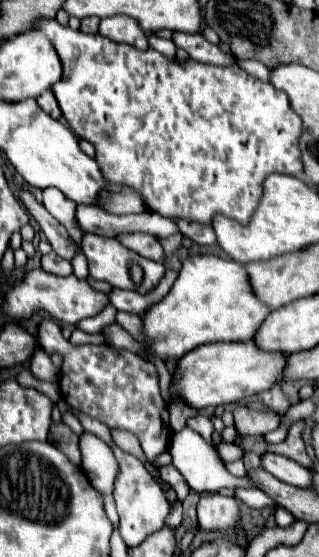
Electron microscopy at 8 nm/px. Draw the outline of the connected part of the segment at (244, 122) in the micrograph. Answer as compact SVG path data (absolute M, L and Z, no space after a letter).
M41 20L39 28L49 36L53 46L57 48L57 54L61 56L63 62L63 78L53 86L55 98L63 110L63 116L67 118L71 130L91 142L95 146L95 160L101 168L101 174L107 182L117 184L117 186L129 186L135 190L145 206L165 218L185 218L191 222L201 222L201 224L211 224L215 214L223 214L225 218L237 220L239 224L247 226L253 212L257 210L261 196L263 196L263 182L269 174L279 172L279 174L293 174L293 176L303 176L303 162L301 162L301 148L299 148L299 138L301 138L301 118L289 104L289 96L277 88L273 88L269 82L263 82L239 66L215 66L215 64L205 64L187 58L185 62L179 62L177 58L167 58L161 52L147 48L145 52L133 48L131 44L107 40L107 36L101 34L83 34L81 30L71 30L69 26L61 26L57 20Z

